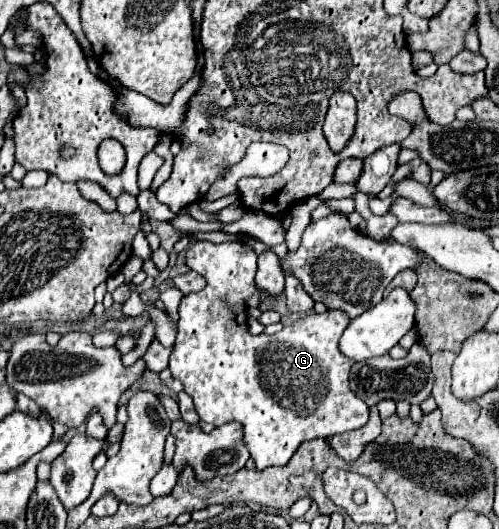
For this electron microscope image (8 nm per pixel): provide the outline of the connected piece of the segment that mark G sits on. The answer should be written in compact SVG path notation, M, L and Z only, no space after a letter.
M197 241L193 243L186 251L186 265L190 270L193 270L199 275L205 277L207 281L207 287L199 293L191 293L191 295L185 295L183 301L179 305L179 321L177 324L178 331L176 340L174 343L174 350L169 358L168 368L175 379L181 381L184 386L184 391L195 401L195 409L201 417L201 421L207 421L207 423L213 423L215 427L227 423L227 421L239 421L243 425L243 431L245 431L245 443L247 443L247 449L257 465L257 471L263 471L267 467L283 467L289 463L289 459L293 457L293 453L299 449L299 445L303 441L311 441L311 439L327 439L331 435L337 435L337 433L345 433L345 431L353 431L353 429L361 429L367 421L369 421L369 407L349 389L349 369L353 365L351 359L345 359L345 355L341 355L341 351L337 349L337 343L339 343L339 337L341 333L345 331L345 327L349 325L349 317L343 313L343 311L327 311L323 315L307 315L299 321L295 321L291 327L285 327L283 331L267 337L267 335L251 335L249 329L247 329L247 313L245 313L245 299L251 297L251 295L261 295L261 291L257 291L255 287L255 261L257 261L257 255L255 251L245 245L245 243L239 243L239 241L231 241L231 243L221 243L221 245L215 245L215 243L209 243L209 241Z

